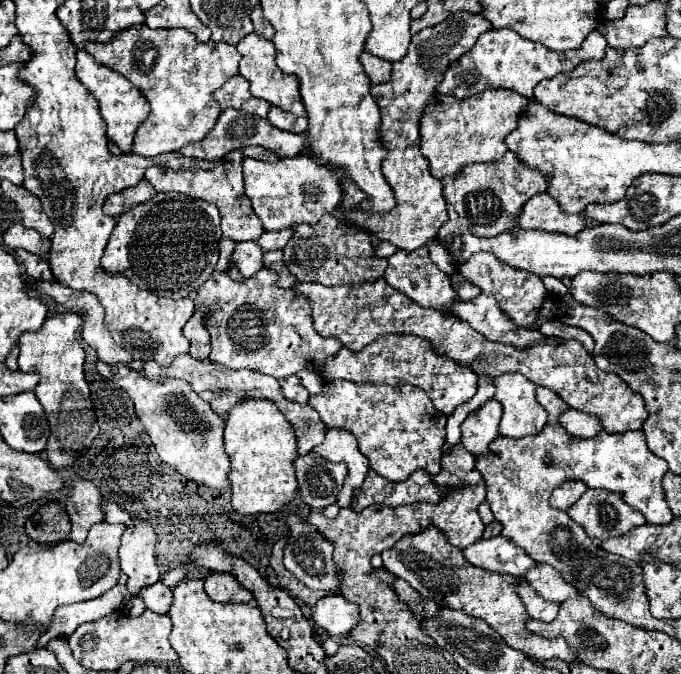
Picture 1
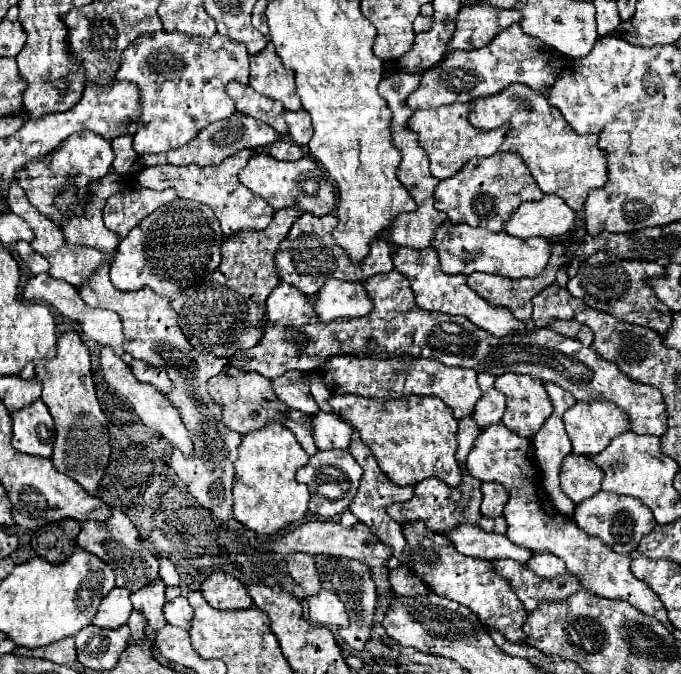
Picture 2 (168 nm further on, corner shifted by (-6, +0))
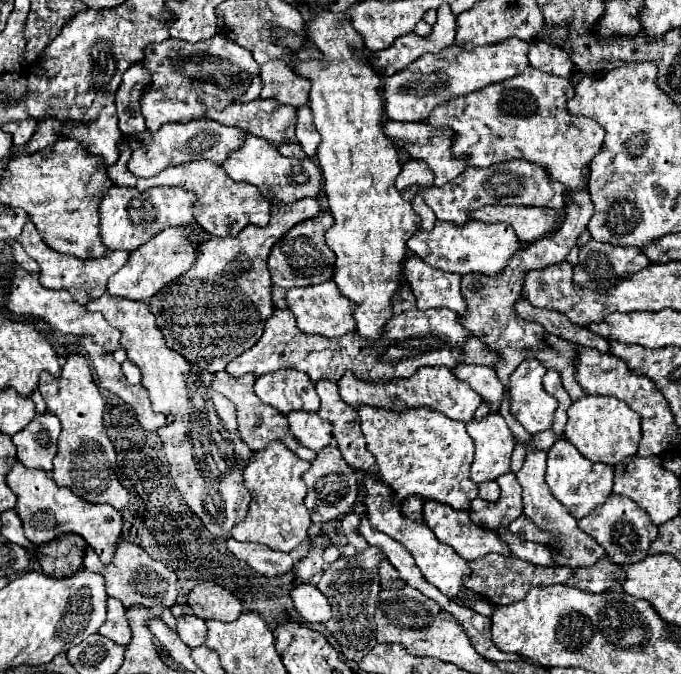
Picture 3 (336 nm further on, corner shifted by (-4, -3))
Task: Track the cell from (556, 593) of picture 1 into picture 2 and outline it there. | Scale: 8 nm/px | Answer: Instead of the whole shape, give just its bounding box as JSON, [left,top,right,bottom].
[526,553,566,579]

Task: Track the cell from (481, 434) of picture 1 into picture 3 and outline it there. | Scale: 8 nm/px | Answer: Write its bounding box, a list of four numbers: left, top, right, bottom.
[454,364,504,414]

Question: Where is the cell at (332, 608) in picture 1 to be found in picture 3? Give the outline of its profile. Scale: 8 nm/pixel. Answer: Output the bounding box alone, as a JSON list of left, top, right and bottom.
[290,584,332,622]

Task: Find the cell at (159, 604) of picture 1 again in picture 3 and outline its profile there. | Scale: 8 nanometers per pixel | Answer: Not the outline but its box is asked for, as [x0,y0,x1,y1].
[176,614,206,646]

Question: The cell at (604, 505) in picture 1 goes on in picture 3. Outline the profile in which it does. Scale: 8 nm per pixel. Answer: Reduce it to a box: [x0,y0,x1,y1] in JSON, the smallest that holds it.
[578,494,658,566]

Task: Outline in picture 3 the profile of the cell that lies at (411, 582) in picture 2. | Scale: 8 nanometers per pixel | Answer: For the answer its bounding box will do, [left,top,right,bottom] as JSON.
[378,560,406,588]

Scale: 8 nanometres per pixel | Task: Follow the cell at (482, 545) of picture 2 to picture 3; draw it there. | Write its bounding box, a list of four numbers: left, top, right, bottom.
[424,500,512,560]

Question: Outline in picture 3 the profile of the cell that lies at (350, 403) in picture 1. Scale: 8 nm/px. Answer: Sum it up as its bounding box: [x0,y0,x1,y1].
[356,406,478,510]

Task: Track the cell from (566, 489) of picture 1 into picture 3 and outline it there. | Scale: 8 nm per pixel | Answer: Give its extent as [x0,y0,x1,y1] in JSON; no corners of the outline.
[546,438,614,520]

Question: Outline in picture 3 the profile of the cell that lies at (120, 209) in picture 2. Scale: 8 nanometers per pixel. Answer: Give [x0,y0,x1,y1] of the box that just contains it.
[100,186,204,250]

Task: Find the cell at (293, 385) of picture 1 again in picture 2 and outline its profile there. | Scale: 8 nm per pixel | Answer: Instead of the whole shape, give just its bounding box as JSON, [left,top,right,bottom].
[272,371,320,415]

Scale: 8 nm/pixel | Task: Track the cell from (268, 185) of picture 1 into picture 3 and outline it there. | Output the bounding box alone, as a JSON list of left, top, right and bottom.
[222,136,322,206]

